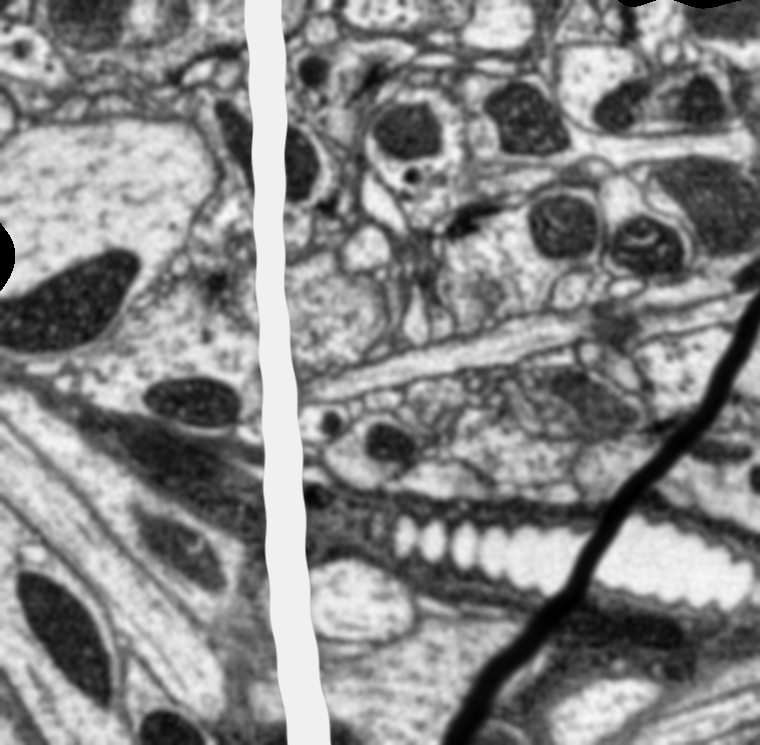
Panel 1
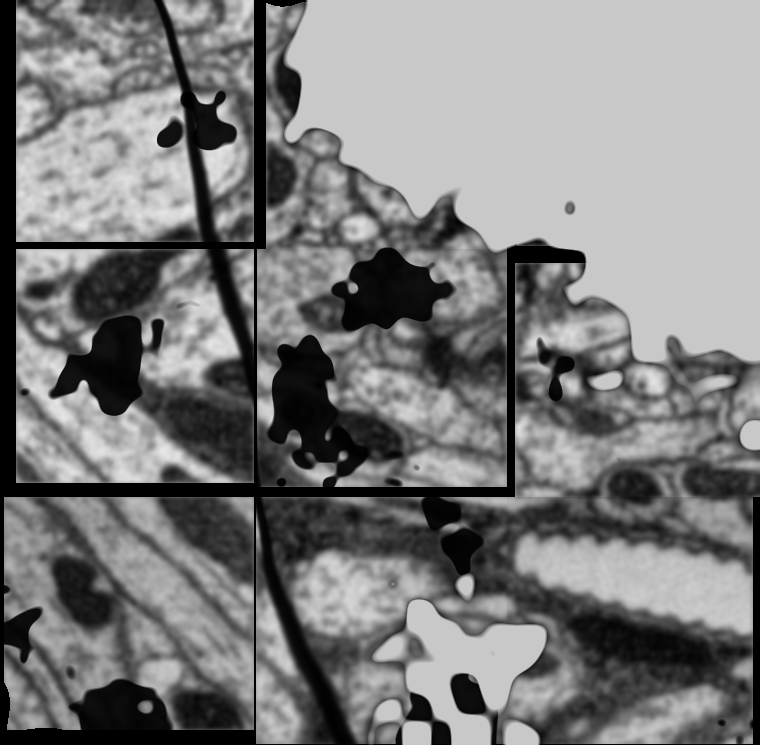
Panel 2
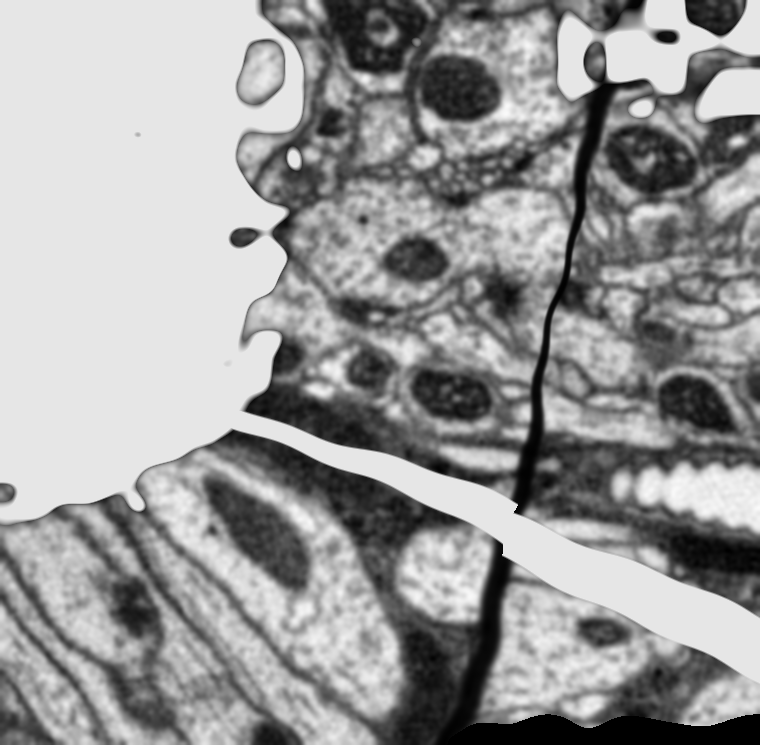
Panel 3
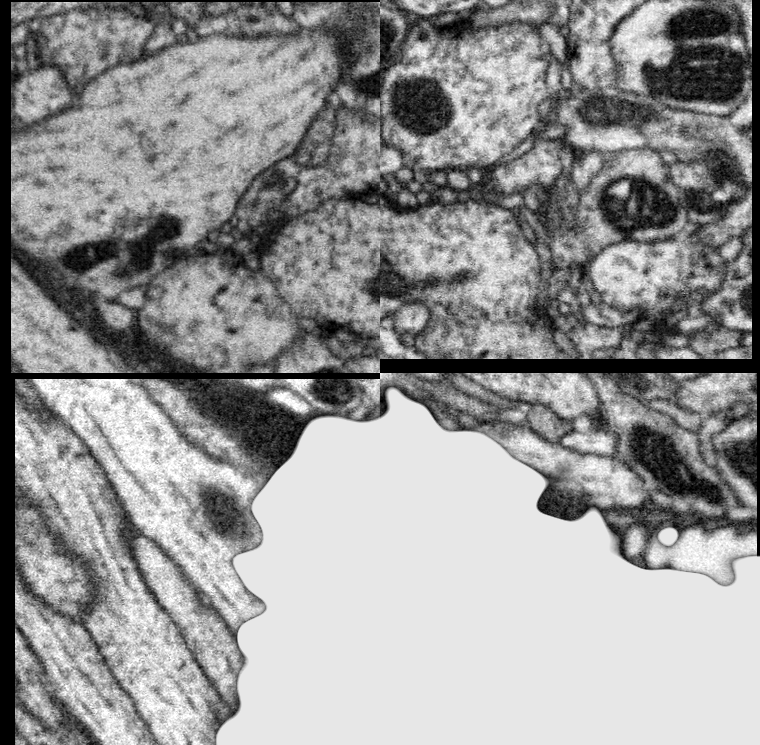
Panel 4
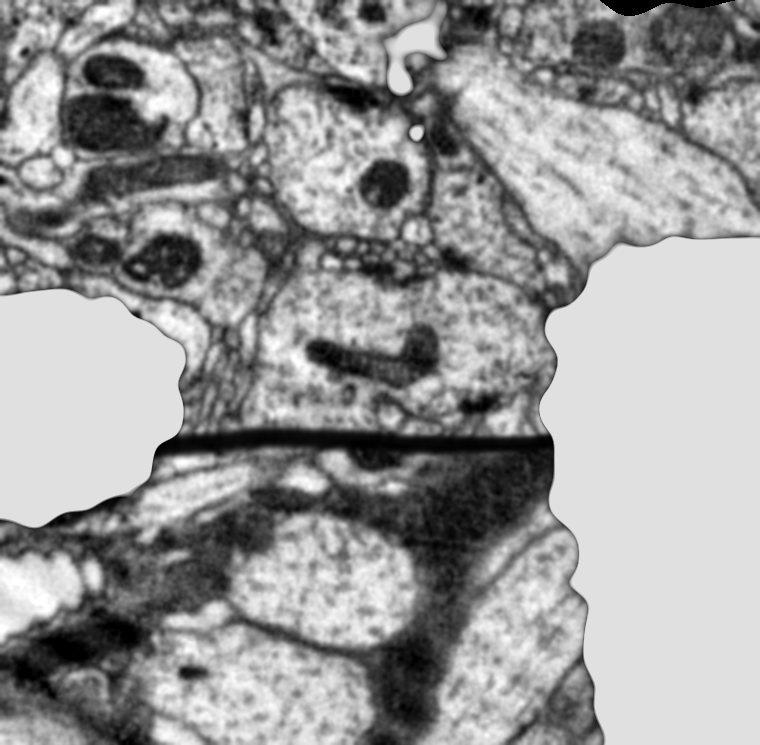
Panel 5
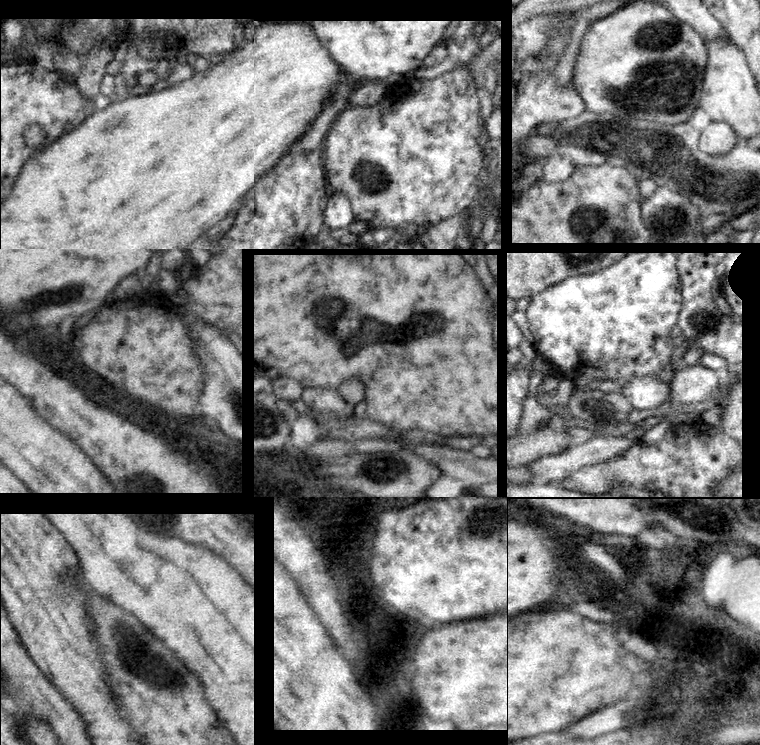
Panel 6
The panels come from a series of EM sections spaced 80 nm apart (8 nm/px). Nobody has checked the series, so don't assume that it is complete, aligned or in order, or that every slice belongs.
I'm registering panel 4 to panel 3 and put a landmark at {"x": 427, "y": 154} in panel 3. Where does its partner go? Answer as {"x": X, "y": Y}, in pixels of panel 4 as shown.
{"x": 383, "y": 167}

